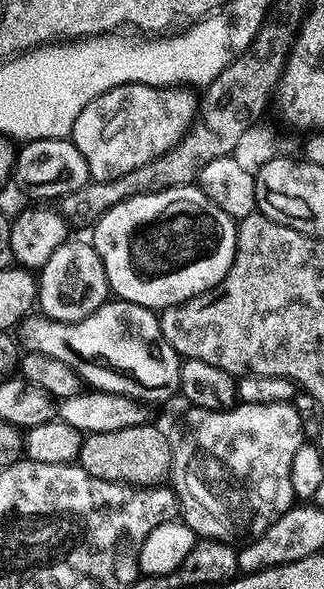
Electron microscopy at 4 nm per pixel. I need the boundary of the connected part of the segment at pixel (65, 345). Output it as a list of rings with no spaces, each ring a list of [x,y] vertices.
[[[112,298],[94,310],[94,314],[74,322],[62,322],[43,314],[29,314],[18,325],[18,340],[27,351],[48,355],[75,369],[77,375],[95,391],[111,392],[114,388],[113,370],[106,351],[109,353],[119,343],[120,331],[120,299]]]

